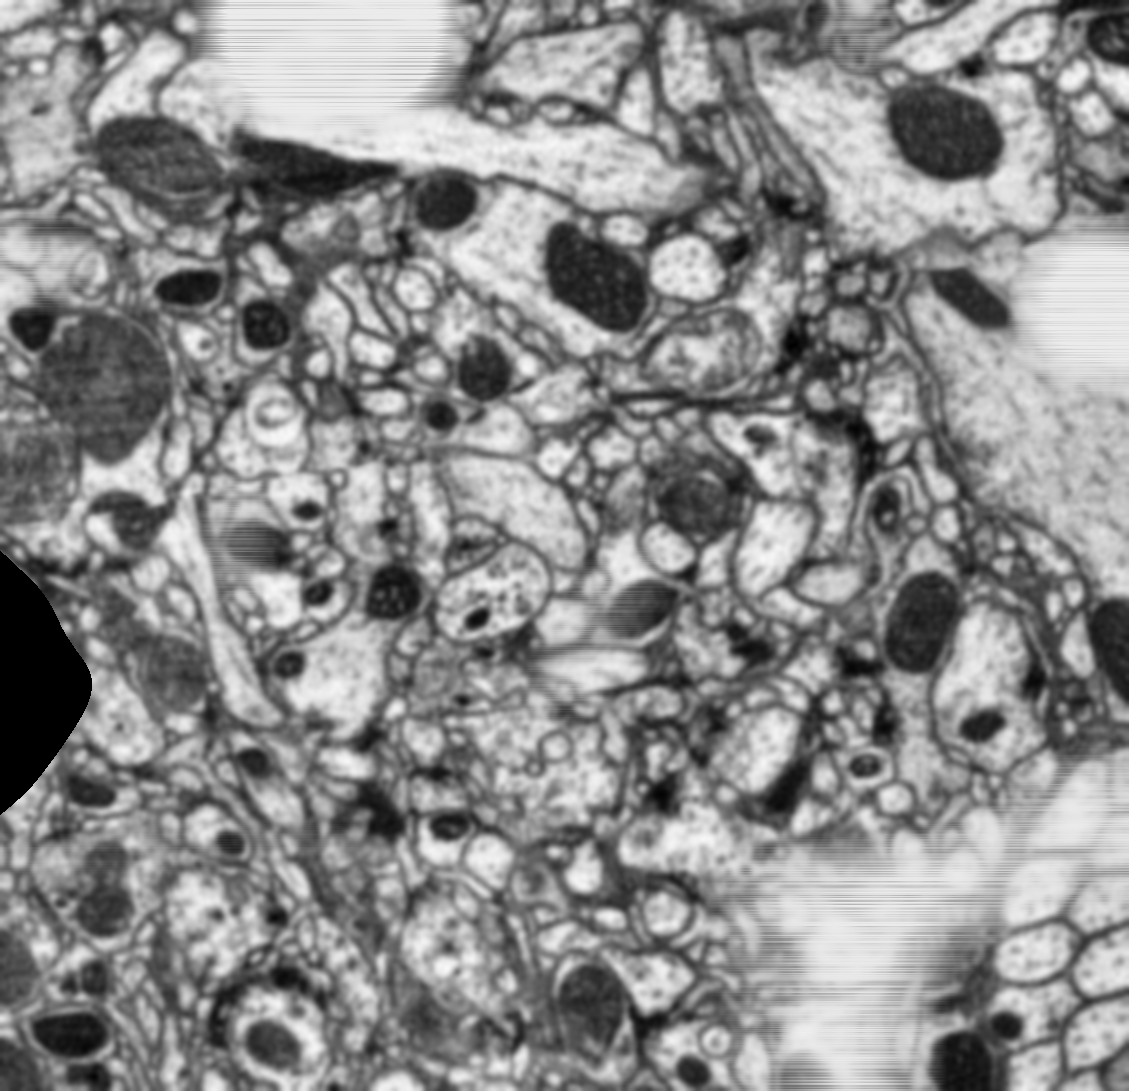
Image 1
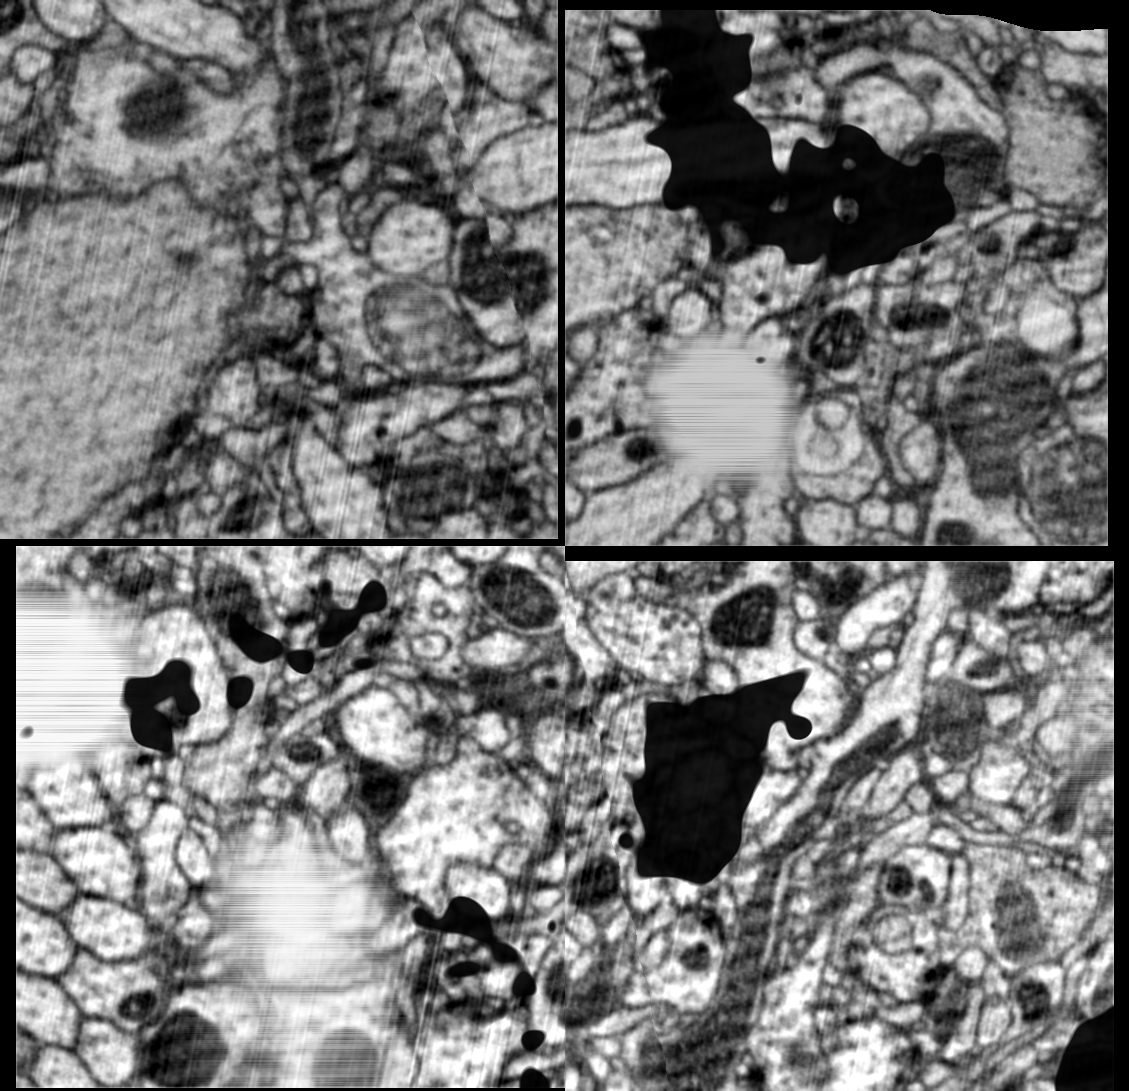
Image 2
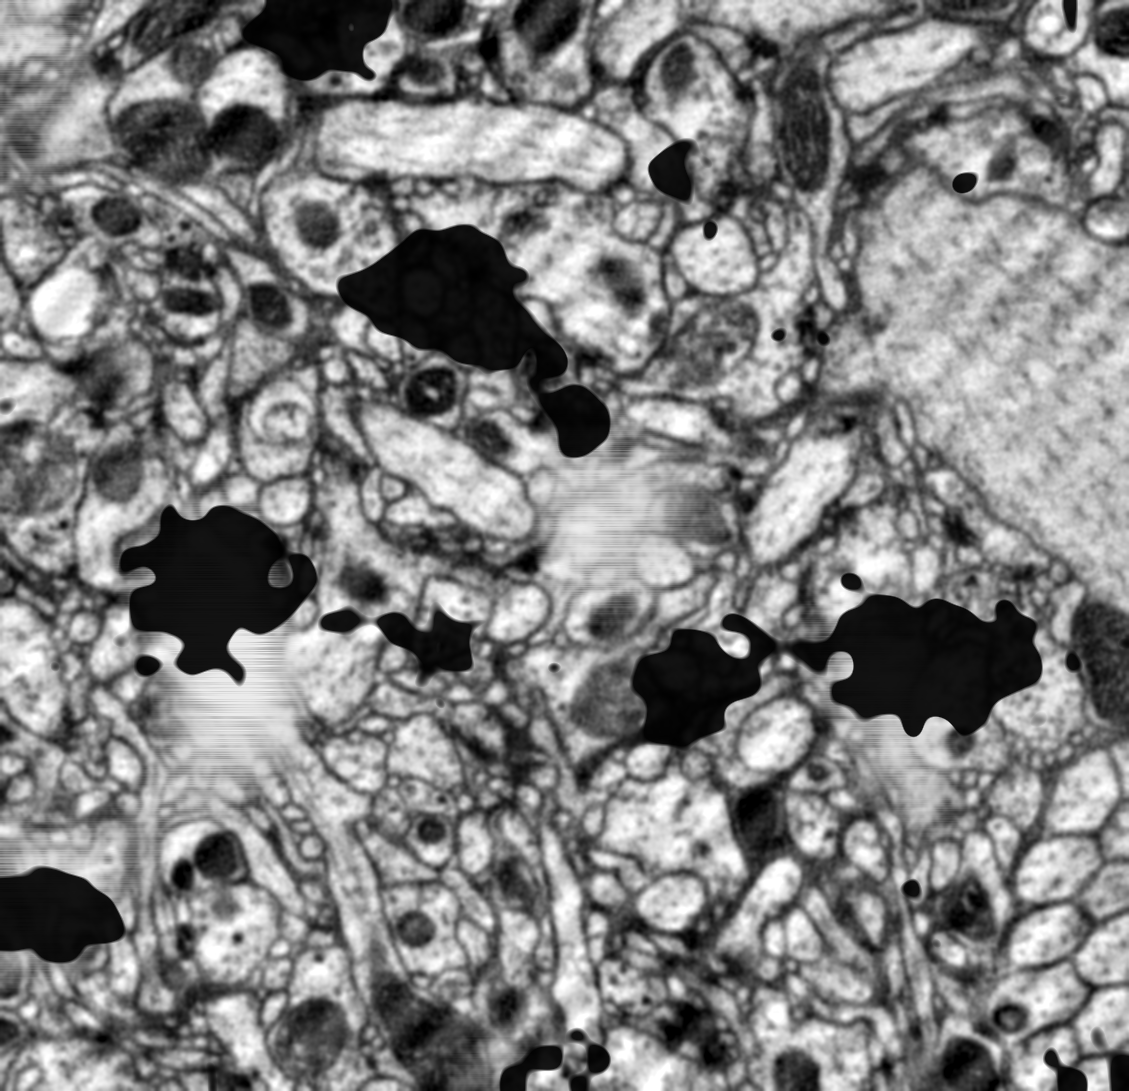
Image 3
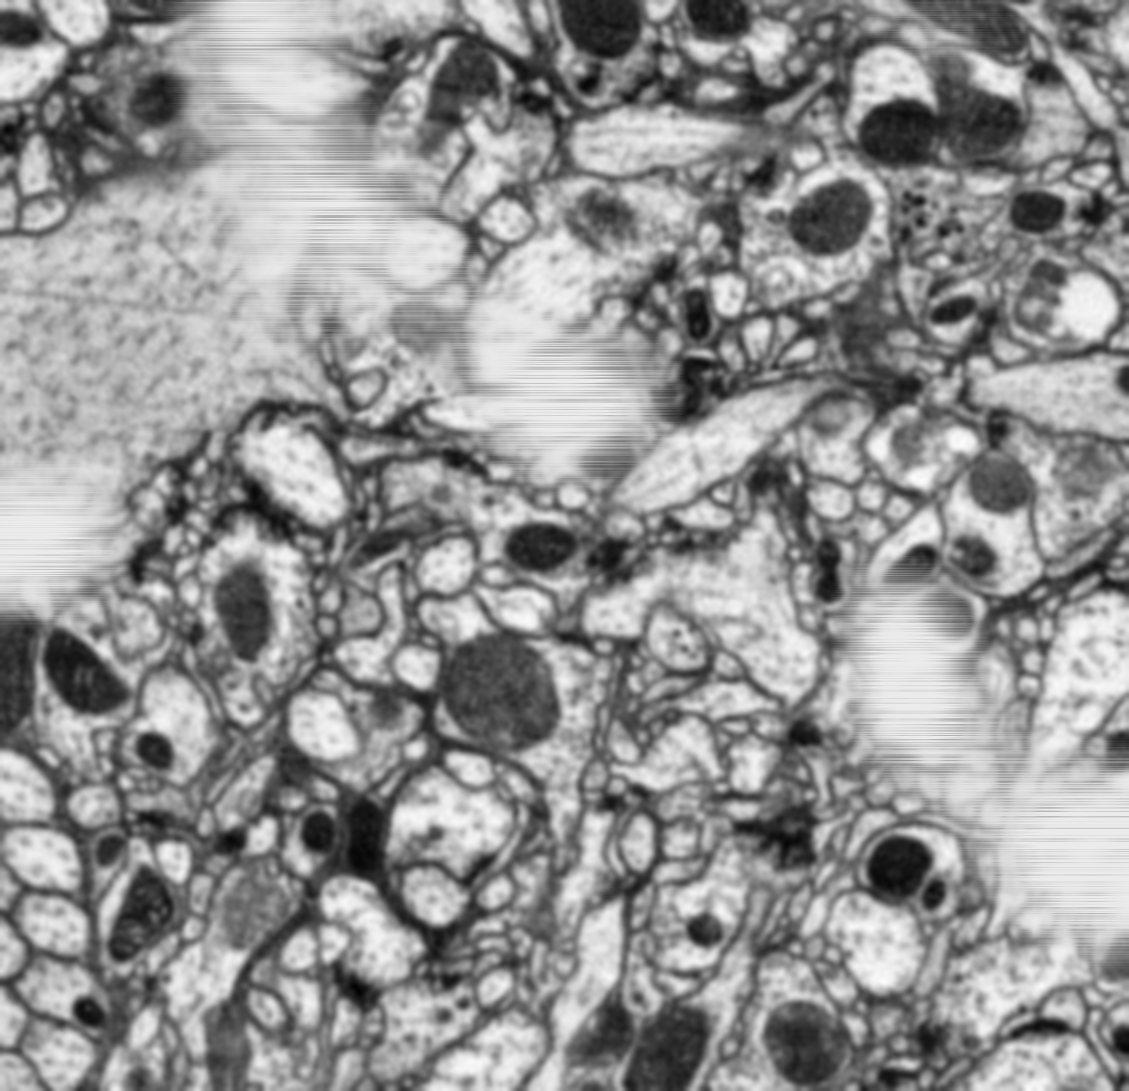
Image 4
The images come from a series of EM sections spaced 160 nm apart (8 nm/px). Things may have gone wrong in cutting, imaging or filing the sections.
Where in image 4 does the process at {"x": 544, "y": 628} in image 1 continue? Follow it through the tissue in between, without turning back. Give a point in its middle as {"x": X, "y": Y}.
{"x": 739, "y": 592}

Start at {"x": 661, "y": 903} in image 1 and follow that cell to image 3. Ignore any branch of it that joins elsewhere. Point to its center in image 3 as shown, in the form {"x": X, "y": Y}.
{"x": 671, "y": 904}

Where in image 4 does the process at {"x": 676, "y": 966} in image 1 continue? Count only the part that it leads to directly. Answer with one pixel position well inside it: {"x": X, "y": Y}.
{"x": 492, "y": 988}

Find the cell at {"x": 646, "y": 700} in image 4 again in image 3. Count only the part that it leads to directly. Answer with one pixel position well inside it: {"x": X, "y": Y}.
{"x": 412, "y": 678}

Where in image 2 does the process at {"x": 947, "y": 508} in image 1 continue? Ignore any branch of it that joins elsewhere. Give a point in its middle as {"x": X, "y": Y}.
{"x": 191, "y": 529}

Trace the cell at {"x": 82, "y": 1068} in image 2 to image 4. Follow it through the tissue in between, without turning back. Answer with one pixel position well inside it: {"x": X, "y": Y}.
{"x": 6, "y": 1077}

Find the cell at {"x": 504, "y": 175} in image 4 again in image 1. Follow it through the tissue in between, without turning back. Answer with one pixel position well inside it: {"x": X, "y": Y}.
{"x": 635, "y": 108}

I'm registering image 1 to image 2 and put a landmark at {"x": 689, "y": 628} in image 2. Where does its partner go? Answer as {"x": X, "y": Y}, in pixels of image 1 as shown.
{"x": 440, "y": 594}

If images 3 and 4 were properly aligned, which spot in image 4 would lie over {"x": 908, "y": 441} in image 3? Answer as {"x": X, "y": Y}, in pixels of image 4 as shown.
{"x": 204, "y": 442}

